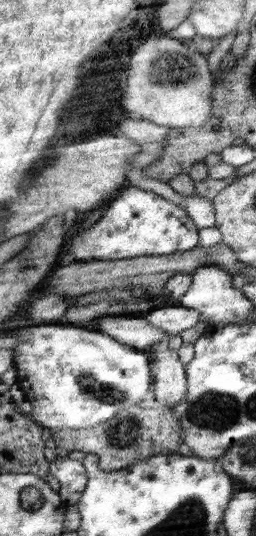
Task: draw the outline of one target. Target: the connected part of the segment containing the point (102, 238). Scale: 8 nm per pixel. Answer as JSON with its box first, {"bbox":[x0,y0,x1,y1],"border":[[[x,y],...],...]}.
{"bbox":[65,186,199,262],"border":[[[132,186],[113,197],[104,209],[101,219],[95,225],[81,231],[73,239],[68,238],[67,241],[71,241],[71,245],[67,243],[65,251],[75,256],[75,262],[124,260],[139,256],[164,256],[199,247],[198,227],[189,219],[189,215],[176,202],[169,201],[155,192]]]}

